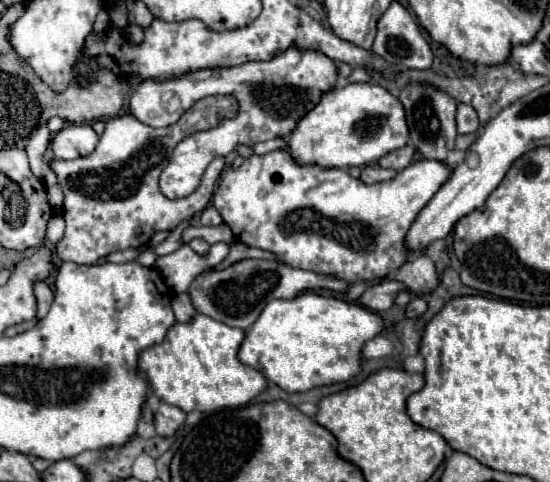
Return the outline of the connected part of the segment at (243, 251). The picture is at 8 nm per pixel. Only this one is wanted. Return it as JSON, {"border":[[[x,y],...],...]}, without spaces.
{"border":[[[234,241],[230,245],[230,253],[228,257],[218,265],[218,269],[226,269],[228,265],[234,265],[236,261],[244,261],[244,259],[276,259],[272,253],[266,253],[262,249],[254,249],[254,247],[248,247],[240,241]]]}

